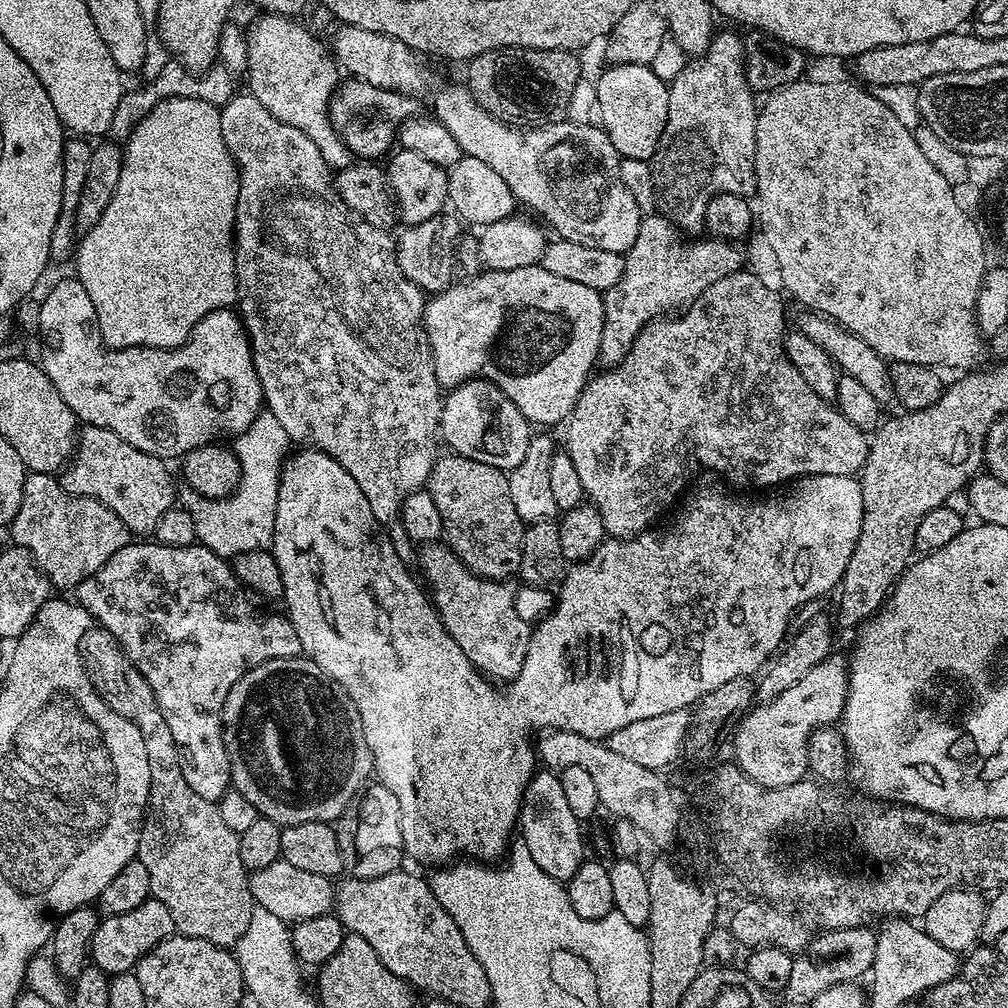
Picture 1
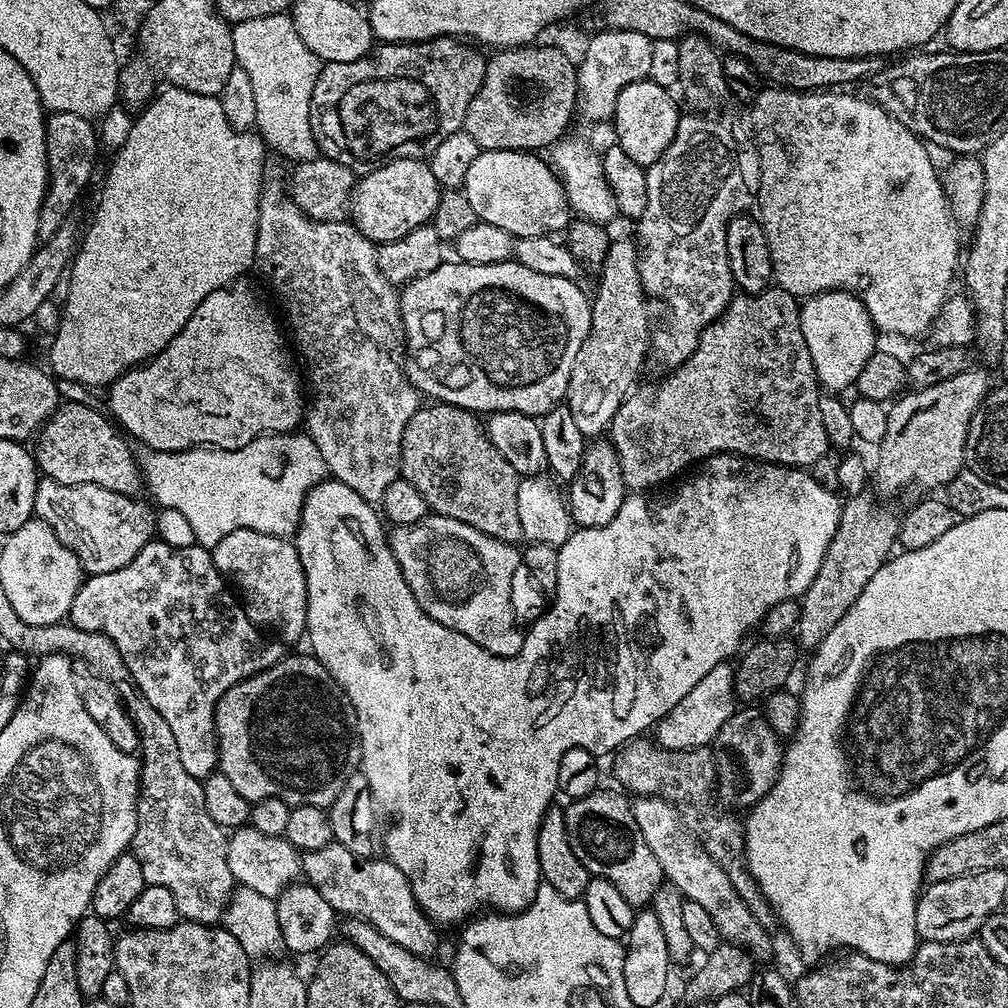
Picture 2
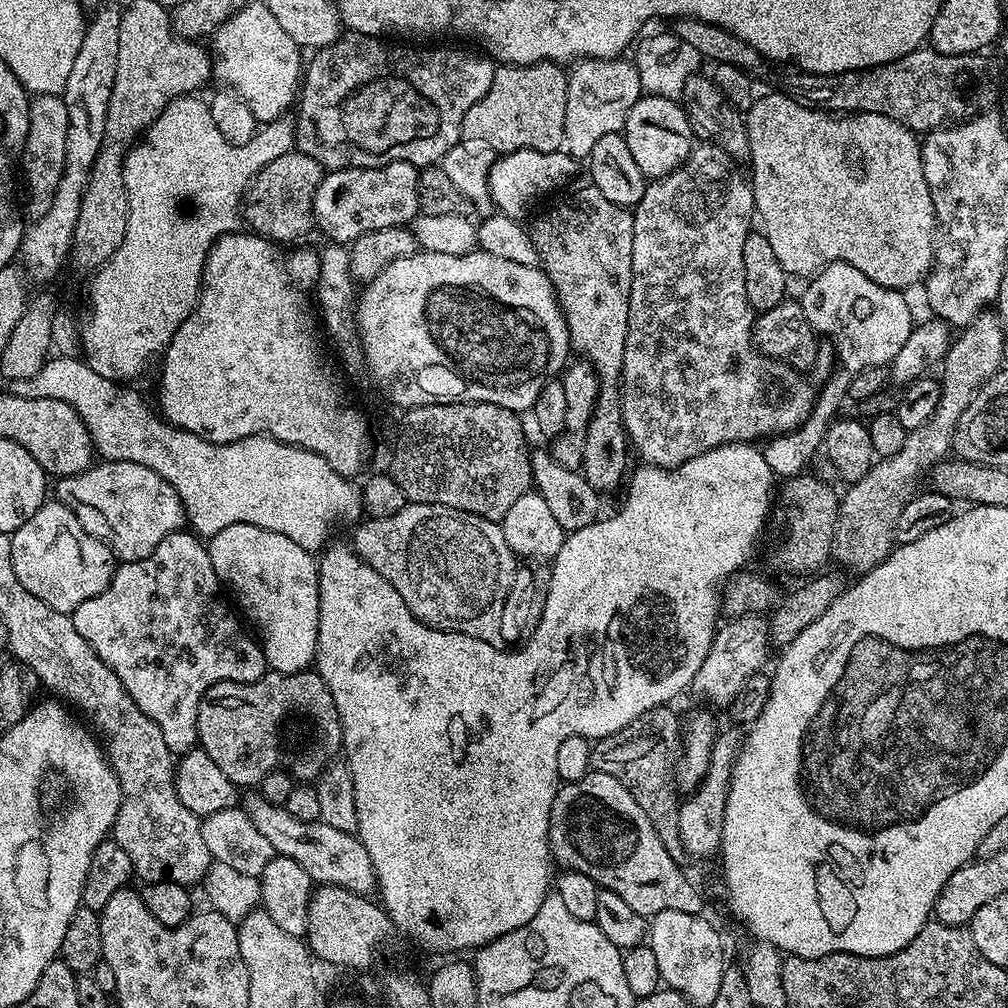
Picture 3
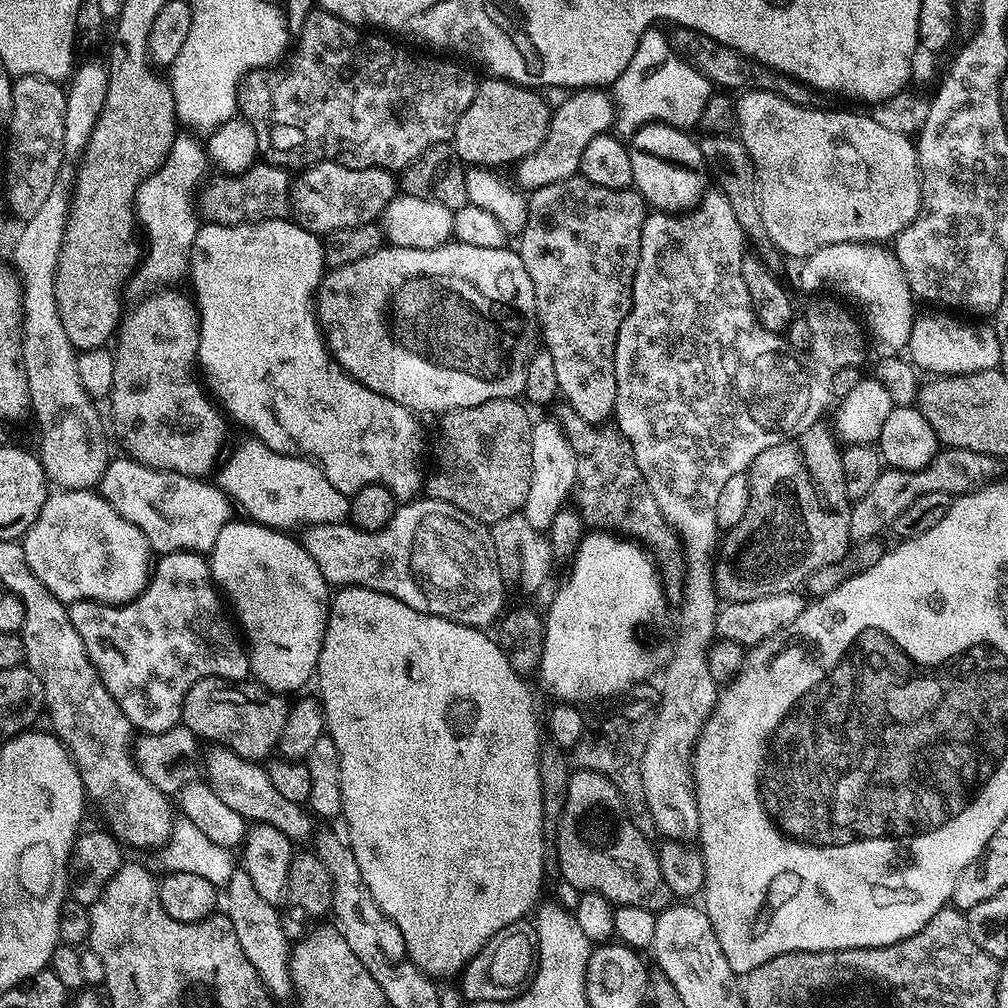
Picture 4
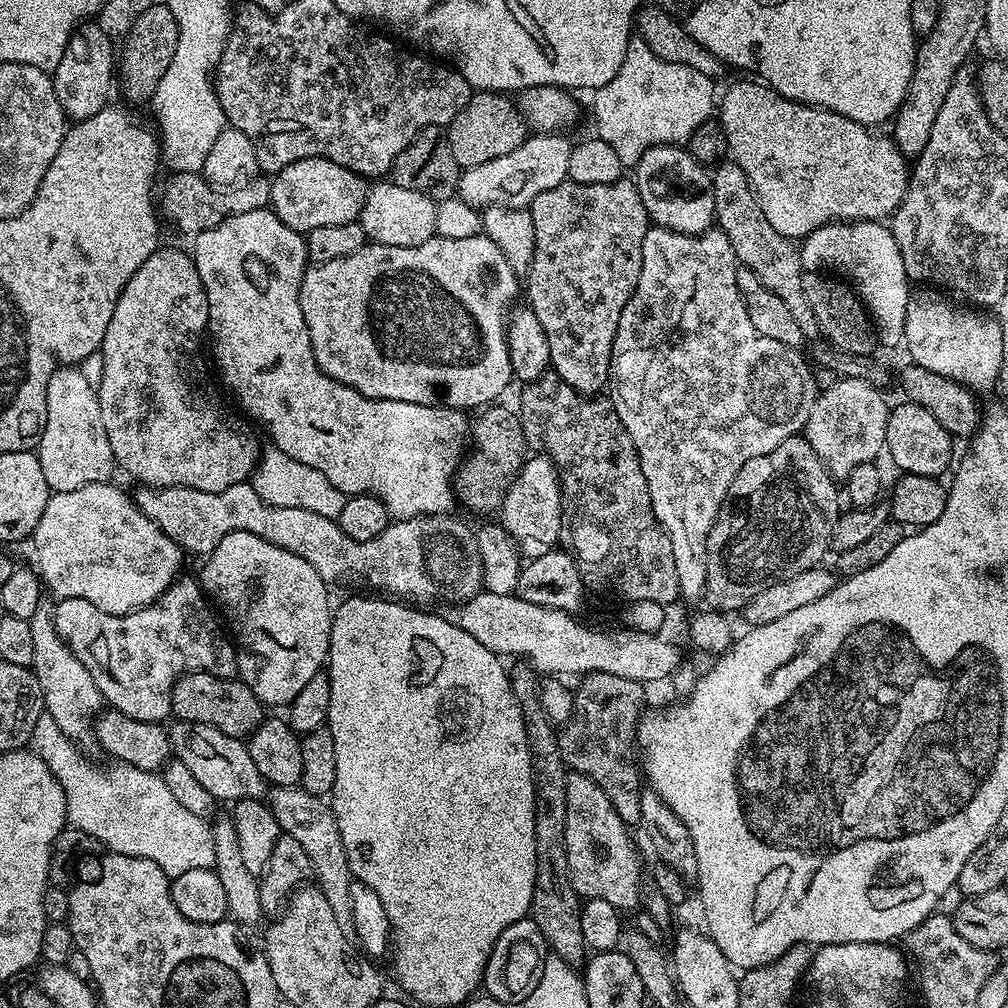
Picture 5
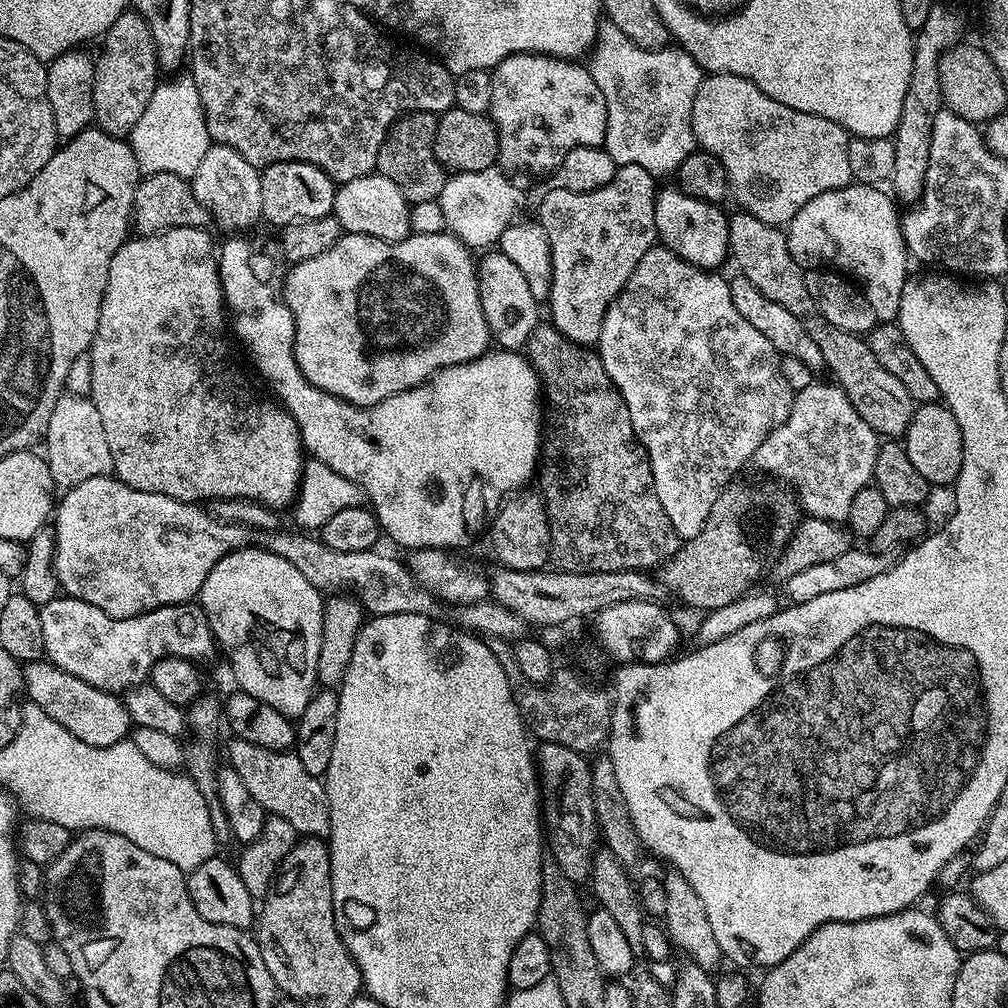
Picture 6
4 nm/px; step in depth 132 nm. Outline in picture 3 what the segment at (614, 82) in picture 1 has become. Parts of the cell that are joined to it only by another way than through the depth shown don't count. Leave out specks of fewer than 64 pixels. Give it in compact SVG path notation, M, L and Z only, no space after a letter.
M641 95L640 100L634 102L634 106L630 106L630 114L624 123L622 134L626 138L626 146L630 146L630 155L634 158L634 162L638 162L638 170L642 170L642 174L649 181L670 175L675 168L680 167L687 160L694 147L692 127L683 107L677 101L661 96Z

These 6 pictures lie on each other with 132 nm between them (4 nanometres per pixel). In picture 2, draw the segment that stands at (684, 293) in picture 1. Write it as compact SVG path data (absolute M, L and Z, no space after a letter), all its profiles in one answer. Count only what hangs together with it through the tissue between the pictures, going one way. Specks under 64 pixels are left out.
M613 239L608 245L608 257L599 265L598 272L600 285L596 296L594 292L591 297L590 330L582 342L582 350L574 358L574 366L570 366L566 397L574 423L586 438L607 433L614 414L618 414L618 406L637 383L636 375L644 364L644 356L646 360L650 352L649 301L640 281L637 241Z

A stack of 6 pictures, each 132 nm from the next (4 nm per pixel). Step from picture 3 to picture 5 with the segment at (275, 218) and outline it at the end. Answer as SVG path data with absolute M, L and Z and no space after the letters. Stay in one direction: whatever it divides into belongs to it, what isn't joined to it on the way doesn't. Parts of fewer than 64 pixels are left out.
M178 172L169 175L164 193L159 193L158 208L163 219L173 224L180 232L195 234L218 226L226 218L246 214L250 210L267 208L272 202L272 186L267 179L257 178L244 188L221 190L212 187L199 172Z

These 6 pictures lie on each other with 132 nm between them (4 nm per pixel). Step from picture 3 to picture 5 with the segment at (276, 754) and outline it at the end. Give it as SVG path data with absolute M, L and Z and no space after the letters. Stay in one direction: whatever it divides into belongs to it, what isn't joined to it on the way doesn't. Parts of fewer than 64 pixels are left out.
M185 672L172 691L172 716L177 721L186 724L214 726L218 730L222 730L222 734L227 736L247 738L260 725L260 721L265 719L266 708L260 703L254 690L250 690L250 686L246 686L244 681L239 678L225 678L216 676L212 672Z

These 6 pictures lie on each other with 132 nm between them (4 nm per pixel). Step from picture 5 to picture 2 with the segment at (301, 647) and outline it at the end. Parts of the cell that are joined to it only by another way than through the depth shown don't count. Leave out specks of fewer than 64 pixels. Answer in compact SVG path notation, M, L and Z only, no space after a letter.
M234 530L234 534L226 534L226 538L222 538L218 546L214 546L210 551L214 566L238 593L244 606L244 613L252 619L253 624L257 626L269 624L270 627L276 628L275 635L288 646L291 646L299 636L301 639L305 635L306 602L308 601L306 574L302 570L302 560L298 558L298 550L291 539L258 534L258 530Z

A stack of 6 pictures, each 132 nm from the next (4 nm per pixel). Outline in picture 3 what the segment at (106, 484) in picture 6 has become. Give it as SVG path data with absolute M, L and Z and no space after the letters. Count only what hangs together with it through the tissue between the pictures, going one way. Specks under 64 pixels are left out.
M45 502L24 525L11 533L11 538L14 578L18 578L34 598L46 602L46 606L56 612L70 614L82 606L86 598L102 594L118 567L112 549L97 536L91 536L76 515L59 502Z

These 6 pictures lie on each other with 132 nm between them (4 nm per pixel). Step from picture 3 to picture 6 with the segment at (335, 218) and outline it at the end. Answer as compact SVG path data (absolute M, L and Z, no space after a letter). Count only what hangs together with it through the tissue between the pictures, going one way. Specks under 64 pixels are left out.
M301 160L278 162L261 171L260 181L262 182L262 217L265 221L287 226L297 224L299 220L313 220L332 215L338 185L318 166Z

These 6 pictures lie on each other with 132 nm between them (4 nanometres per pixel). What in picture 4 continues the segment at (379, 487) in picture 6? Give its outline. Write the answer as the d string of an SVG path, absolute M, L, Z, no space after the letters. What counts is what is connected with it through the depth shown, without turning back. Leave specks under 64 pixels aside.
M288 218L282 220L257 220L254 224L213 224L208 222L196 229L196 237L194 238L194 246L192 247L188 266L192 288L196 291L194 303L198 313L198 329L200 331L196 346L196 364L202 373L203 383L207 385L210 392L210 387L212 387L213 393L211 392L211 395L214 397L215 403L229 417L232 415L238 423L245 424L252 431L249 433L255 439L261 440L266 446L270 446L270 450L281 452L287 456L302 456L319 464L321 470L326 474L326 478L330 478L330 486L334 486L334 490L338 490L346 497L352 497L358 490L362 490L362 486L375 482L386 485L396 495L397 501L407 502L413 499L418 492L416 443L419 442L420 436L418 433L412 432L412 419L414 419L412 409L404 408L398 402L394 402L390 398L386 398L382 394L362 386L362 382L355 380L333 358L324 343L324 334L320 331L314 307L316 288L320 285L320 278L326 271L324 266L324 245L321 237Z

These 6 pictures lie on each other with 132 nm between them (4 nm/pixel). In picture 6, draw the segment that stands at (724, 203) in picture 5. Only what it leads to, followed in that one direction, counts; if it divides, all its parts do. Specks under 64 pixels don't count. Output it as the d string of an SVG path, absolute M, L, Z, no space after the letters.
M736 210L728 216L728 250L731 263L740 267L737 268L739 275L750 278L770 302L778 302L778 306L790 310L790 314L800 319L808 336L814 338L818 350L822 350L824 368L832 371L831 379L850 398L854 410L858 410L858 414L862 414L881 437L903 437L918 407L916 401L910 398L906 386L902 386L902 382L898 382L898 378L874 358L874 350L870 350L867 339L832 326L822 316L816 308L815 298L806 290L805 269L794 262L794 254L790 254L787 235L775 224L767 224L754 218L754 214Z

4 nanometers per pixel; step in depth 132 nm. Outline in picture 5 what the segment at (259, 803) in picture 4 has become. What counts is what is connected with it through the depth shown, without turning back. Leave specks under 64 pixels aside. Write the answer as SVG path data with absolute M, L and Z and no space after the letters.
M172 722L167 725L167 730L172 756L189 768L199 784L211 794L213 801L259 800L265 795L266 781L262 774L258 774L258 766L254 766L243 739L227 736L222 734L222 730L205 724Z

